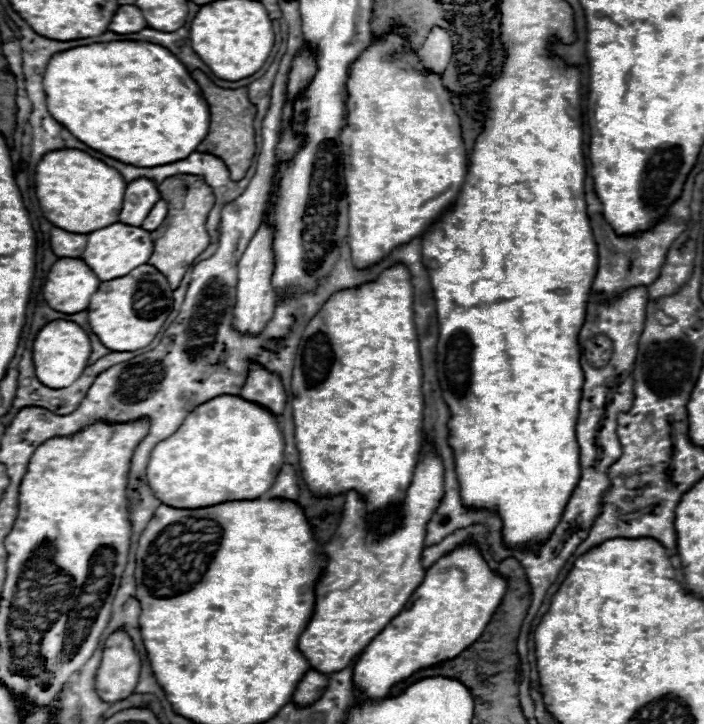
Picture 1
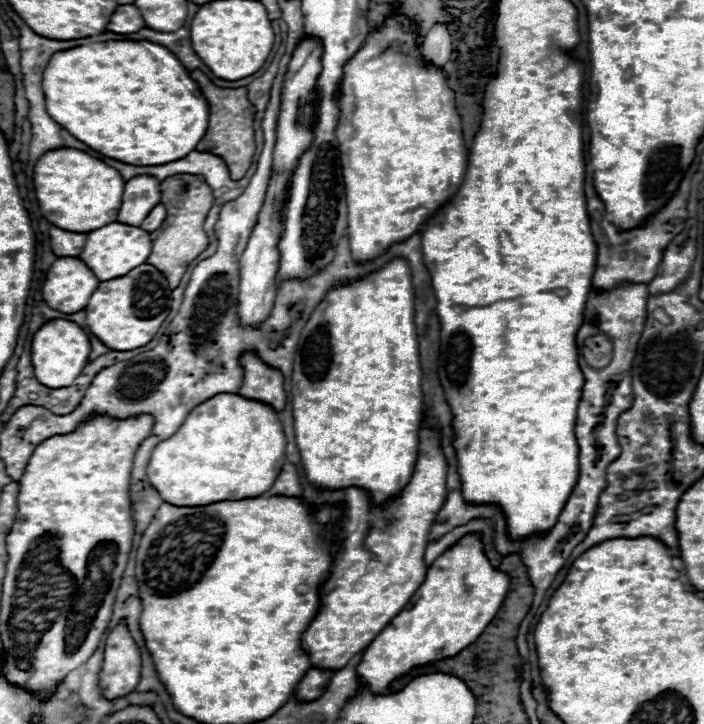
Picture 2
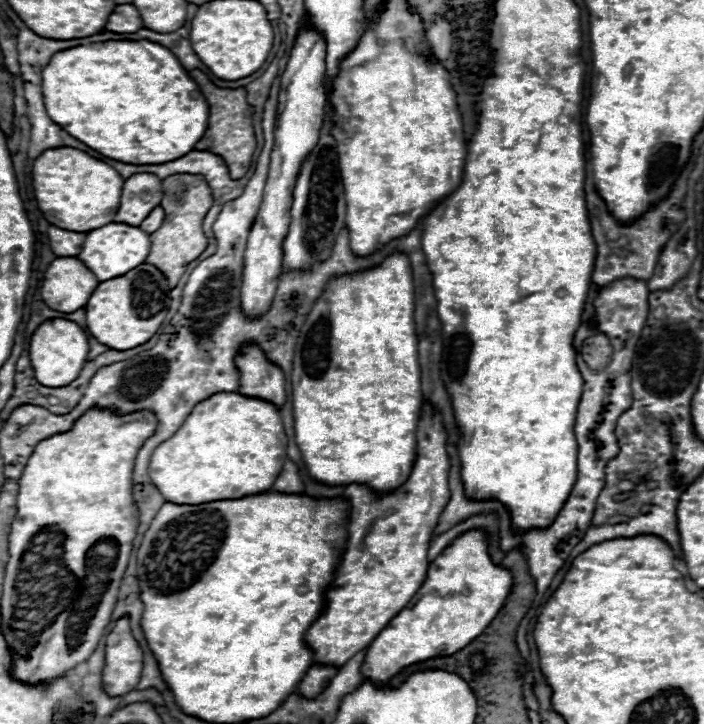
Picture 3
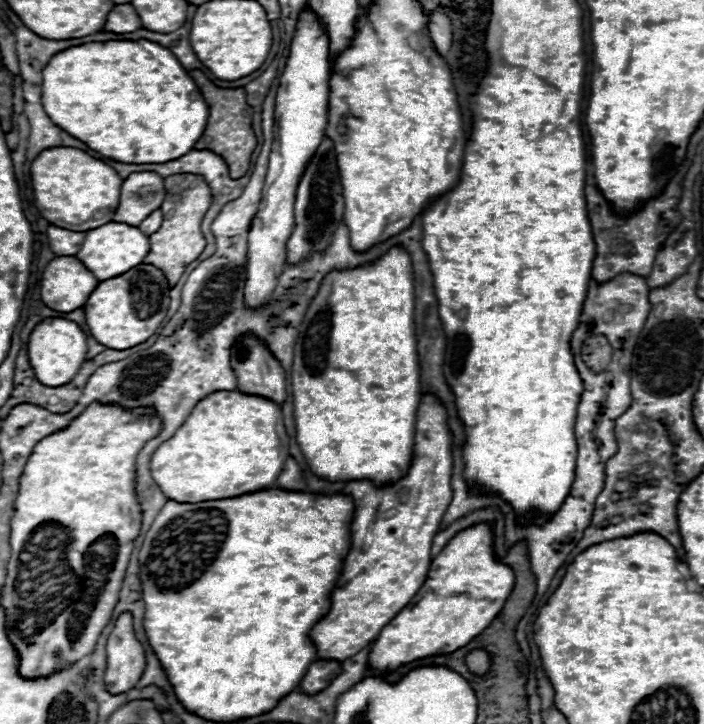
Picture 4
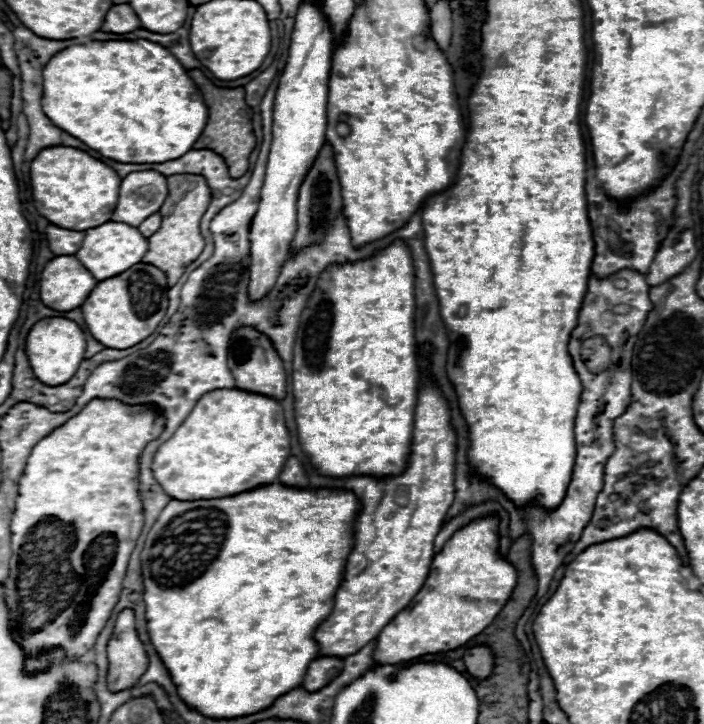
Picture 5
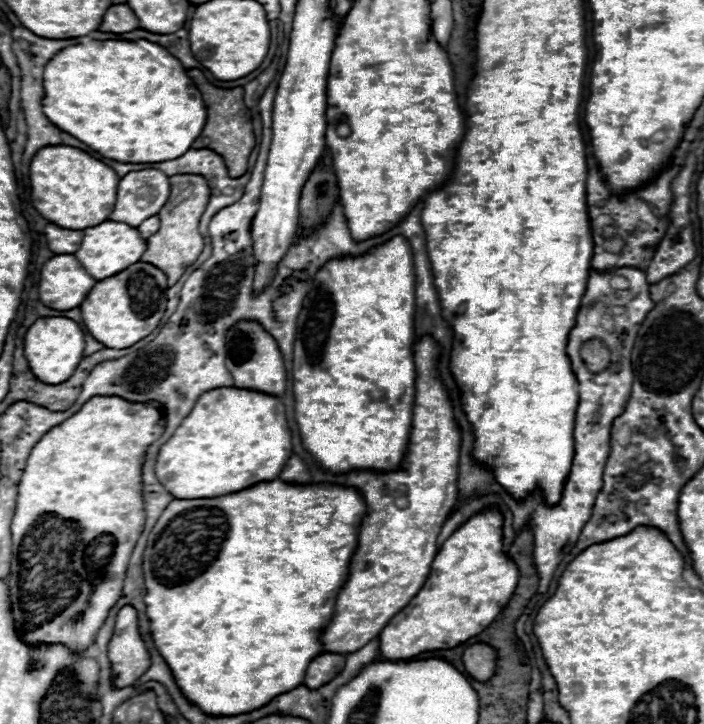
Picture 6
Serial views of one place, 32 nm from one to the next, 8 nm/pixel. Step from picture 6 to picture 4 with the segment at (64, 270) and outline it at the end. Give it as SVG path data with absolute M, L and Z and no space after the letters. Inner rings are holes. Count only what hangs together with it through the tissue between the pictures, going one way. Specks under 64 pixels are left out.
M58 256L52 262L70 262L70 266L46 266L42 276L42 302L58 312L72 312L86 304L90 292L98 286L96 276L80 266L76 256Z

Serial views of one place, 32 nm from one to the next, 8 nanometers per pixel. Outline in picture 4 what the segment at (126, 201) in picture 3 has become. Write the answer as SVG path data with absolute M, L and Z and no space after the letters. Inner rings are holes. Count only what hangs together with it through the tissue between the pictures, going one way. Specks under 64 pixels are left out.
M134 172L122 182L120 204L114 222L138 226L146 216L160 208L164 200L164 180L154 172Z

